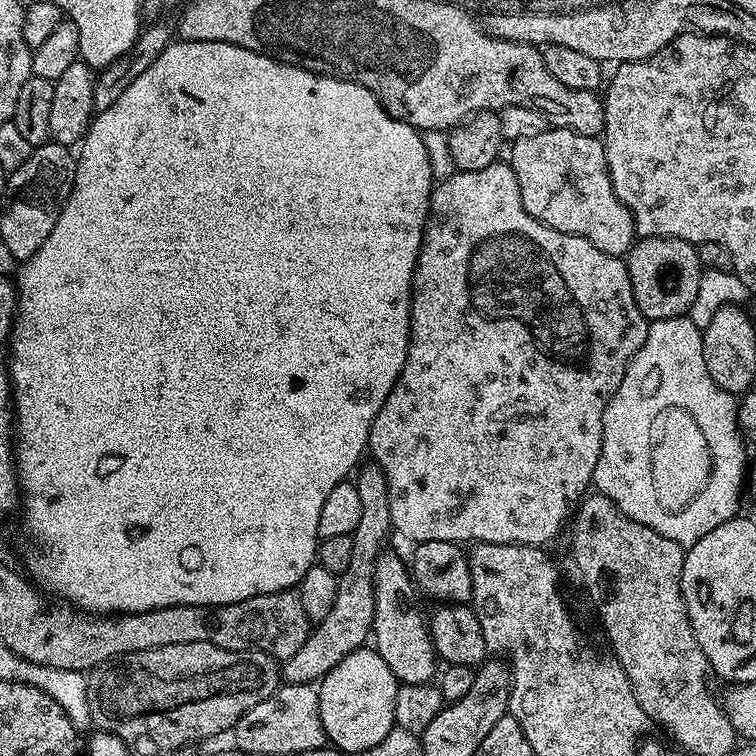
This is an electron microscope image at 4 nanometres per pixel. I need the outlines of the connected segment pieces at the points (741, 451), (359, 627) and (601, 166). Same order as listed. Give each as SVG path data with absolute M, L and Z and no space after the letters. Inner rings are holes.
M687 315L668 317L665 320L654 320L649 323L646 342L632 356L626 366L626 374L610 402L606 406L606 414L602 414L602 454L598 454L598 466L592 475L595 491L614 502L622 514L626 514L634 522L642 526L650 526L658 534L670 538L670 542L678 542L682 546L691 546L698 538L706 538L710 530L722 526L722 522L737 519L740 508L740 492L746 488L746 465L750 457L746 451L744 437L740 431L740 423L736 420L737 397L733 393L722 390L714 378L710 378L710 370L706 370L706 358L702 350L704 333ZM664 405L682 406L694 414L708 436L710 445L710 463L716 466L716 484L712 484L712 492L704 492L696 504L692 504L692 512L684 512L684 516L668 516L663 508L656 504L651 492L651 480L647 476L647 426L653 415Z
M375 466L363 468L361 467L354 476L354 483L358 490L358 499L362 505L362 515L358 517L358 526L351 535L354 542L354 558L350 558L348 569L345 572L339 573L336 582L338 594L334 598L334 606L330 609L330 614L326 614L326 618L319 620L315 627L309 631L306 642L302 642L302 646L298 649L298 654L290 654L290 658L283 661L282 680L285 684L315 685L323 680L326 673L334 670L334 666L338 666L338 662L342 662L342 658L346 658L346 654L363 648L369 643L372 634L372 623L374 622L374 590L376 589L374 586L374 574L376 573L376 559L382 554L383 548L380 547L387 542L388 536L390 537L392 523L390 522L390 494L386 486L386 474L382 474L382 470Z
M550 126L542 134L534 134L534 138L515 141L511 148L510 163L518 178L522 204L530 215L554 230L586 238L594 246L598 246L598 250L611 256L623 257L627 253L637 239L632 211L621 202L618 194L614 194L604 146L597 137L578 134L569 128Z

